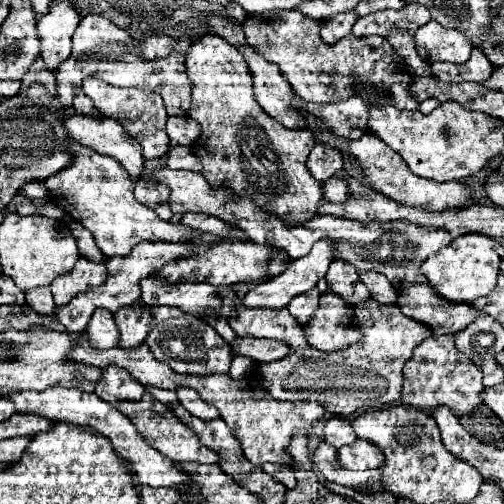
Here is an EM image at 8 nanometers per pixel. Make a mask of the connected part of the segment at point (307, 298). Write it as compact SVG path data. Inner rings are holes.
M310 289L310 293L302 293L298 297L294 297L294 301L290 301L290 315L302 325L306 327L308 321L312 319L314 311L318 309L318 301L320 301L320 293L318 289Z

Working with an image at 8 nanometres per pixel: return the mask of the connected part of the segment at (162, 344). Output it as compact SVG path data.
M152 307L154 325L146 337L146 345L160 361L166 361L178 373L188 375L212 375L212 373L228 373L232 361L232 347L218 337L216 329L206 325L204 321L194 321L190 313L182 313L174 307Z

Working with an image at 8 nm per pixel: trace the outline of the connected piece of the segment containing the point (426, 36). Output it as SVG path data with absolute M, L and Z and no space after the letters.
M428 21L416 31L416 51L426 63L466 63L472 45L456 29L446 29L436 21Z

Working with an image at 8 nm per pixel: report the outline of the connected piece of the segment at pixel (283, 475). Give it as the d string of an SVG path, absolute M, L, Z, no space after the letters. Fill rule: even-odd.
M266 463L266 465L262 465L262 469L266 473L270 473L276 481L280 481L282 485L286 485L286 489L294 489L296 487L294 469L286 467L286 465L278 465L278 463Z

